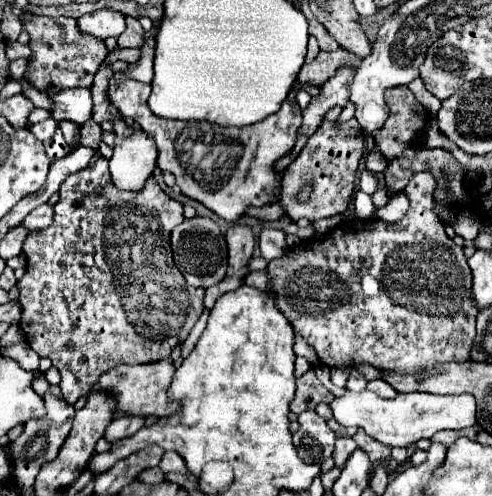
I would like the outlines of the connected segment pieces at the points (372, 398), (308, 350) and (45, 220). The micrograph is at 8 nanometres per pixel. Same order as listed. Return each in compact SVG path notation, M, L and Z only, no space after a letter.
M344 391L344 395L330 403L334 419L344 427L360 427L366 435L374 437L386 447L408 447L420 439L430 439L434 433L444 429L464 429L476 423L476 401L470 393L466 395L432 395L424 391L398 393L394 399L378 397L372 391Z
M294 329L295 334L295 344L294 352L296 356L305 357L311 364L317 365L320 363L316 352L313 347L310 346L299 334L298 331Z
M44 203L44 205L36 207L34 211L30 211L22 223L28 225L30 231L44 229L44 227L48 227L52 223L52 215L54 215L54 209L48 203Z

